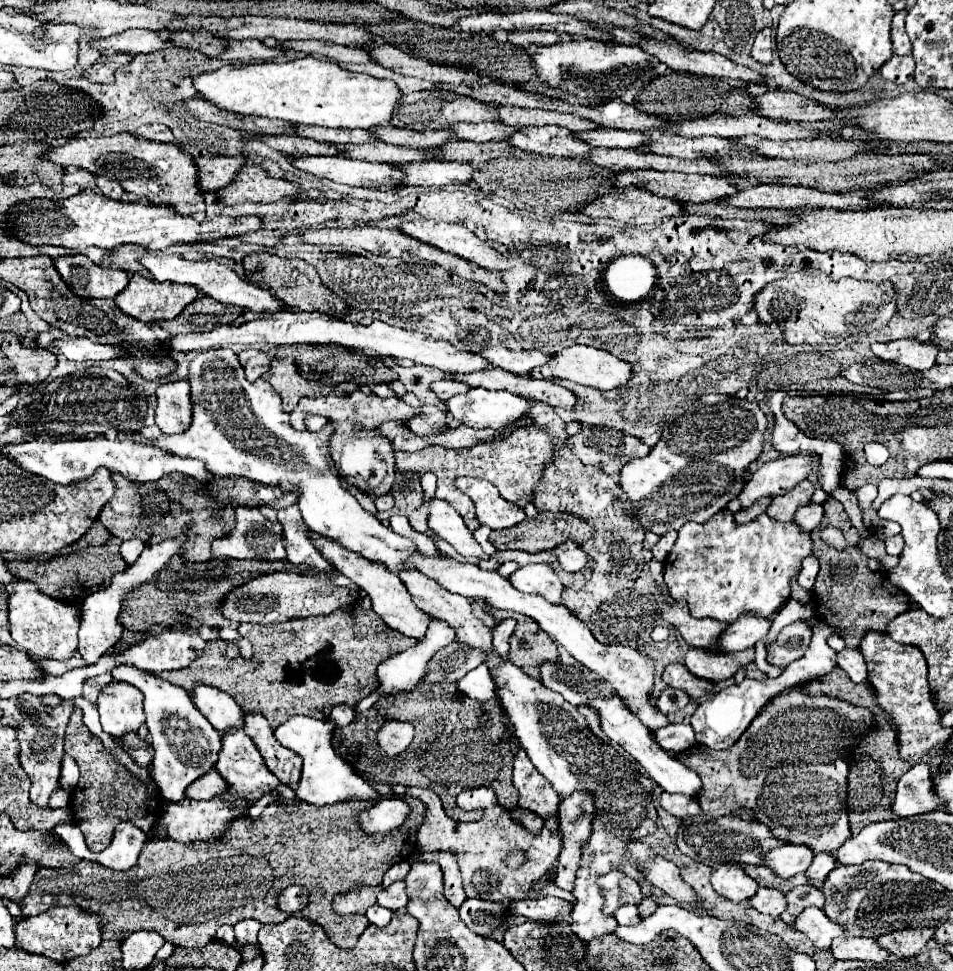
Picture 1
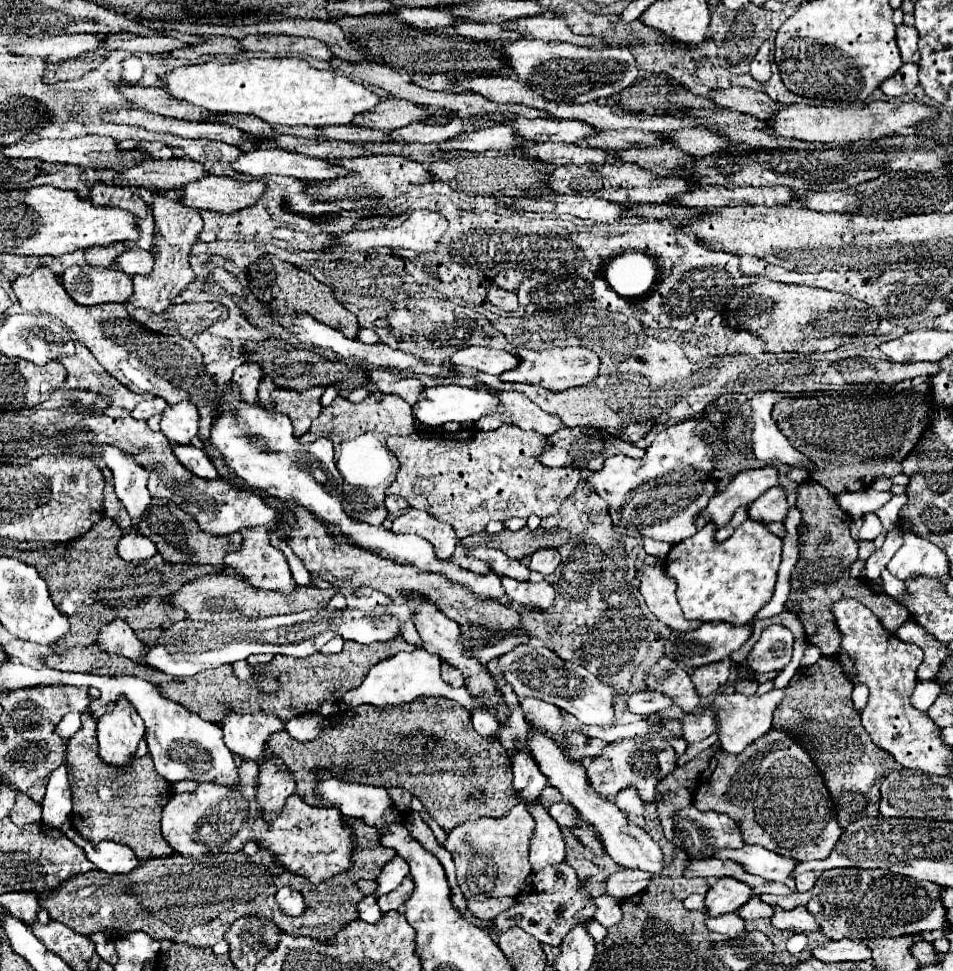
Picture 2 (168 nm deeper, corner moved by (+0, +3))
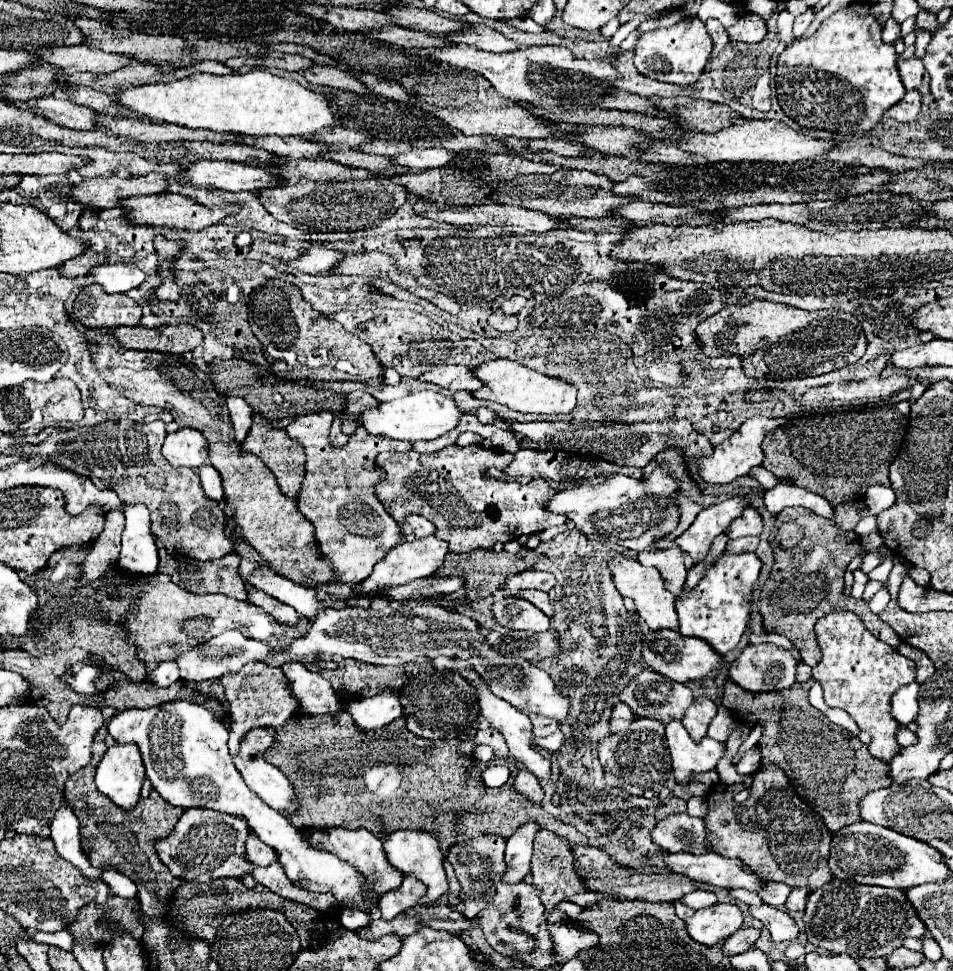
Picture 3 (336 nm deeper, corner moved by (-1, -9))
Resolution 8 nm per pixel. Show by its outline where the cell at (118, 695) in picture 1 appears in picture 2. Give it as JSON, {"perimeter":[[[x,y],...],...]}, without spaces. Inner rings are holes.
{"perimeter":[[[116,699],[108,713],[98,719],[98,753],[100,759],[124,767],[136,753],[138,741],[144,737],[146,725],[142,717],[126,703],[126,699]]]}

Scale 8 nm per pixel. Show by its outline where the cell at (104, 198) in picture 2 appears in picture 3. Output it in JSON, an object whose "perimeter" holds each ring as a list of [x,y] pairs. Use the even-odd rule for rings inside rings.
{"perimeter":[[[85,209],[79,217],[79,229],[81,231],[89,231],[97,225],[97,211],[95,209]]]}

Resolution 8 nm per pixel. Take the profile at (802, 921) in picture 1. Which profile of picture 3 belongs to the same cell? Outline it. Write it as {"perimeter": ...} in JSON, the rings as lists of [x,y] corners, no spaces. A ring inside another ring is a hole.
{"perimeter":[[[761,905],[761,907],[749,907],[751,915],[759,919],[771,933],[773,941],[793,941],[799,935],[799,927],[795,921],[785,913],[779,911],[771,905]]]}

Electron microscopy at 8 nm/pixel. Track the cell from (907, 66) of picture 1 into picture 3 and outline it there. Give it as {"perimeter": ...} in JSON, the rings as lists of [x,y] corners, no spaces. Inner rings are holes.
{"perimeter":[[[907,91],[905,97],[895,107],[891,107],[887,111],[887,117],[895,119],[895,121],[901,121],[901,123],[903,121],[909,123],[909,121],[913,121],[917,117],[919,109],[921,109],[921,95],[917,91]]]}

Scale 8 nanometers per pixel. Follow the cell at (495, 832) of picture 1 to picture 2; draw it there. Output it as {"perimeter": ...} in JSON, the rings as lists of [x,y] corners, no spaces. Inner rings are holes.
{"perimeter":[[[524,803],[512,807],[504,817],[480,817],[466,821],[448,831],[444,847],[452,853],[456,863],[458,887],[468,901],[482,901],[488,897],[518,897],[526,875],[530,875],[528,849],[534,835],[536,821]]]}

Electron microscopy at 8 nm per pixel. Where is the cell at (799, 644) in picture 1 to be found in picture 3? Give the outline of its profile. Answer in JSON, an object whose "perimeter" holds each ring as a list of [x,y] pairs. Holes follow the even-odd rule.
{"perimeter":[[[773,643],[747,645],[741,651],[741,655],[731,663],[731,667],[729,667],[729,679],[733,683],[737,683],[741,689],[749,691],[749,693],[781,691],[781,689],[787,689],[787,687],[791,687],[795,683],[795,667],[797,667],[797,661],[783,647],[777,647]]]}

